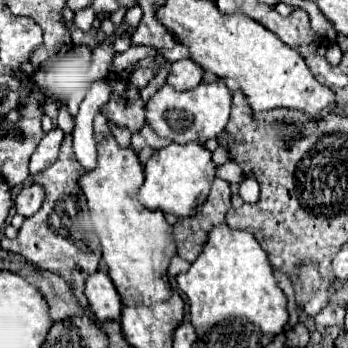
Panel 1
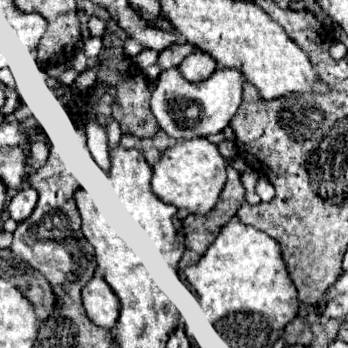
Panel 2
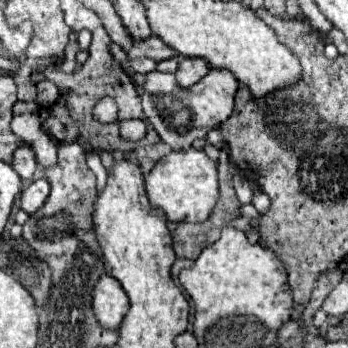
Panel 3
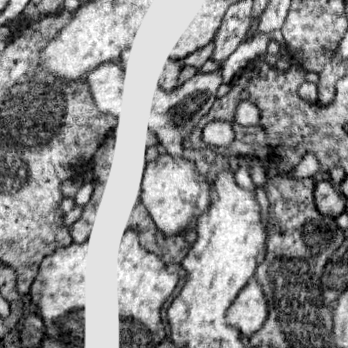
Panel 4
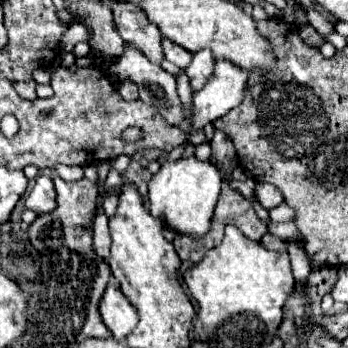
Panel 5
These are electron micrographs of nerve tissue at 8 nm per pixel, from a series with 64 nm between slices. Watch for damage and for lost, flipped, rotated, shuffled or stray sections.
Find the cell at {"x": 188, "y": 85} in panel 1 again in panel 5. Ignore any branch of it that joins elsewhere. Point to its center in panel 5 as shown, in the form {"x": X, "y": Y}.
{"x": 203, "y": 64}

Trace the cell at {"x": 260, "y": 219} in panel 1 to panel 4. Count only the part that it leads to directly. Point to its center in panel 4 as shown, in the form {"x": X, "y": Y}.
{"x": 5, "y": 130}

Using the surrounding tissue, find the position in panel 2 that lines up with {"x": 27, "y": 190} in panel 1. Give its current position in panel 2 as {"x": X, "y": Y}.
{"x": 17, "y": 197}

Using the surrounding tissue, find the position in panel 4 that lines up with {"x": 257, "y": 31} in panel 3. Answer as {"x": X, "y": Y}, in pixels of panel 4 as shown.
{"x": 72, "y": 27}

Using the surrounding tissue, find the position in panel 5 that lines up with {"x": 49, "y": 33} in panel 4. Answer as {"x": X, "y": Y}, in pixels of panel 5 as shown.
{"x": 279, "y": 37}

